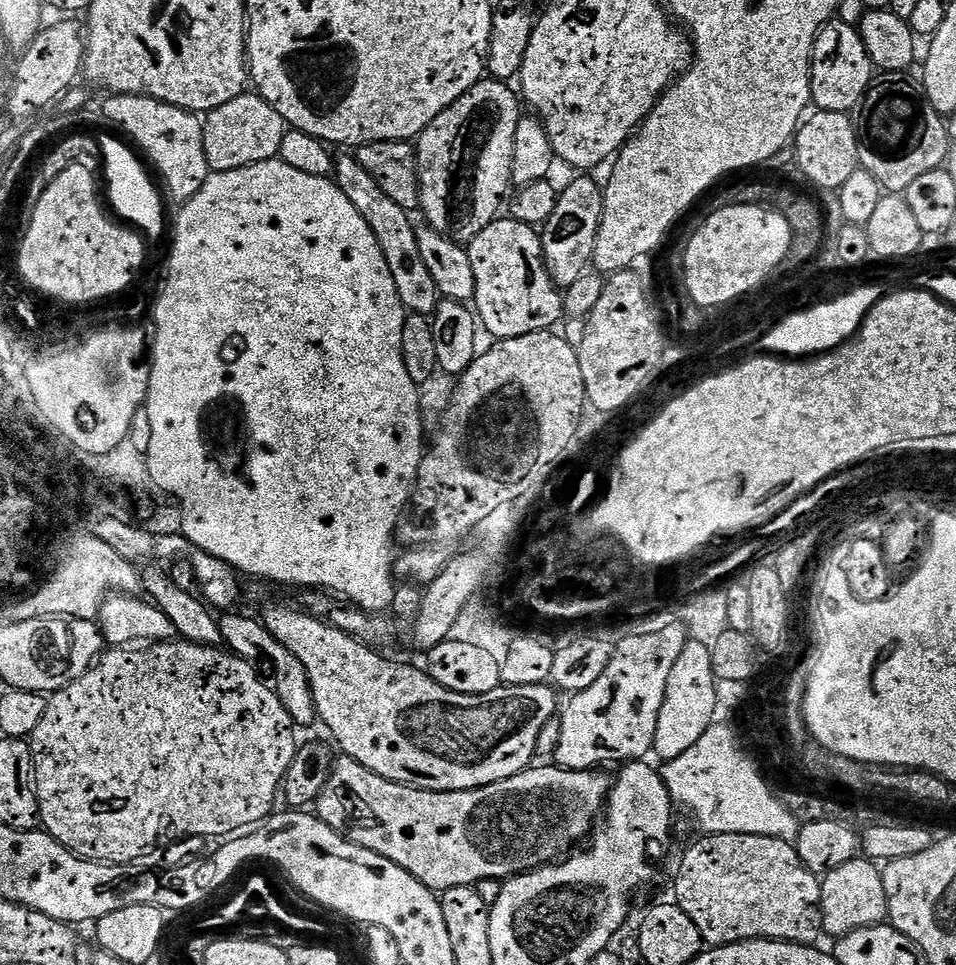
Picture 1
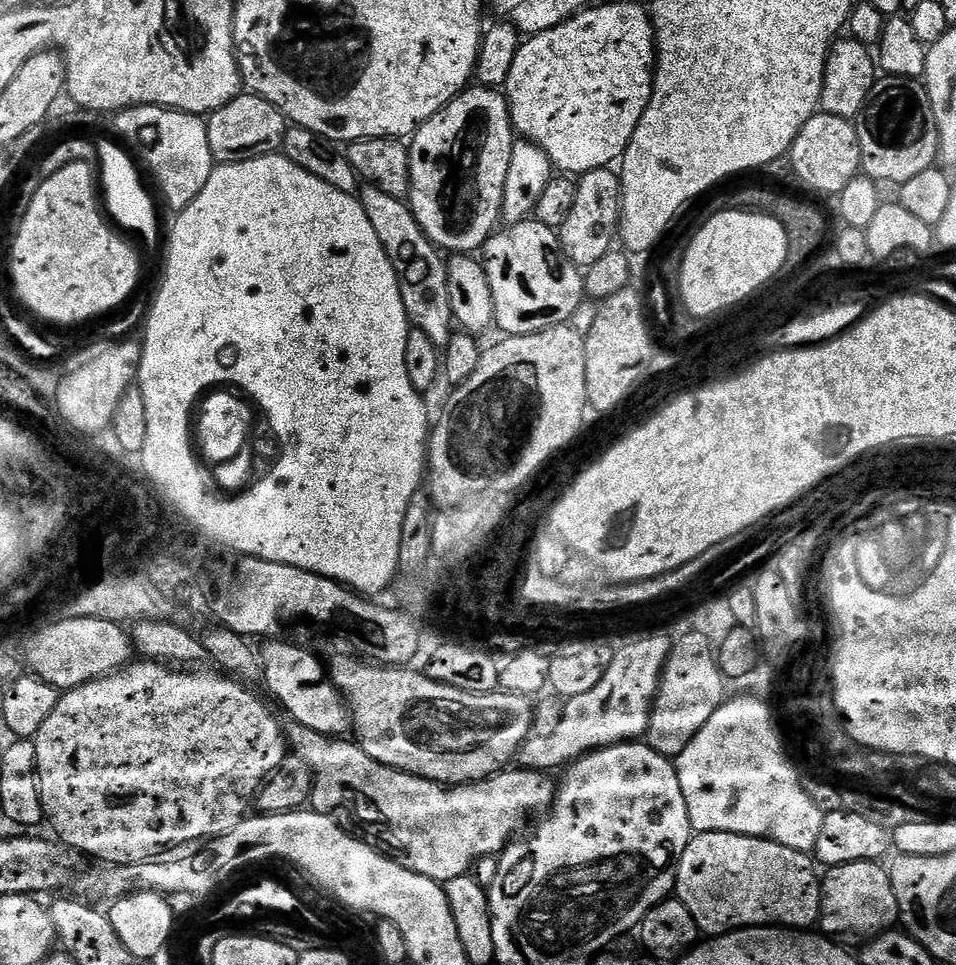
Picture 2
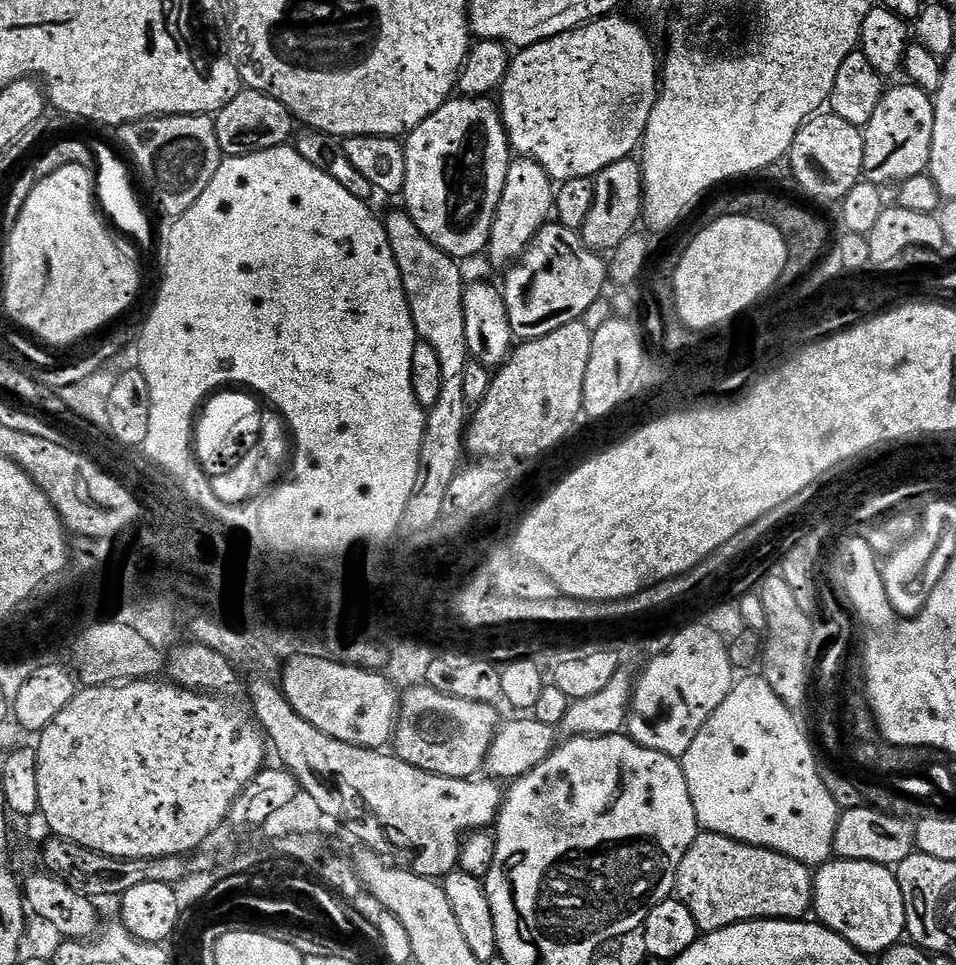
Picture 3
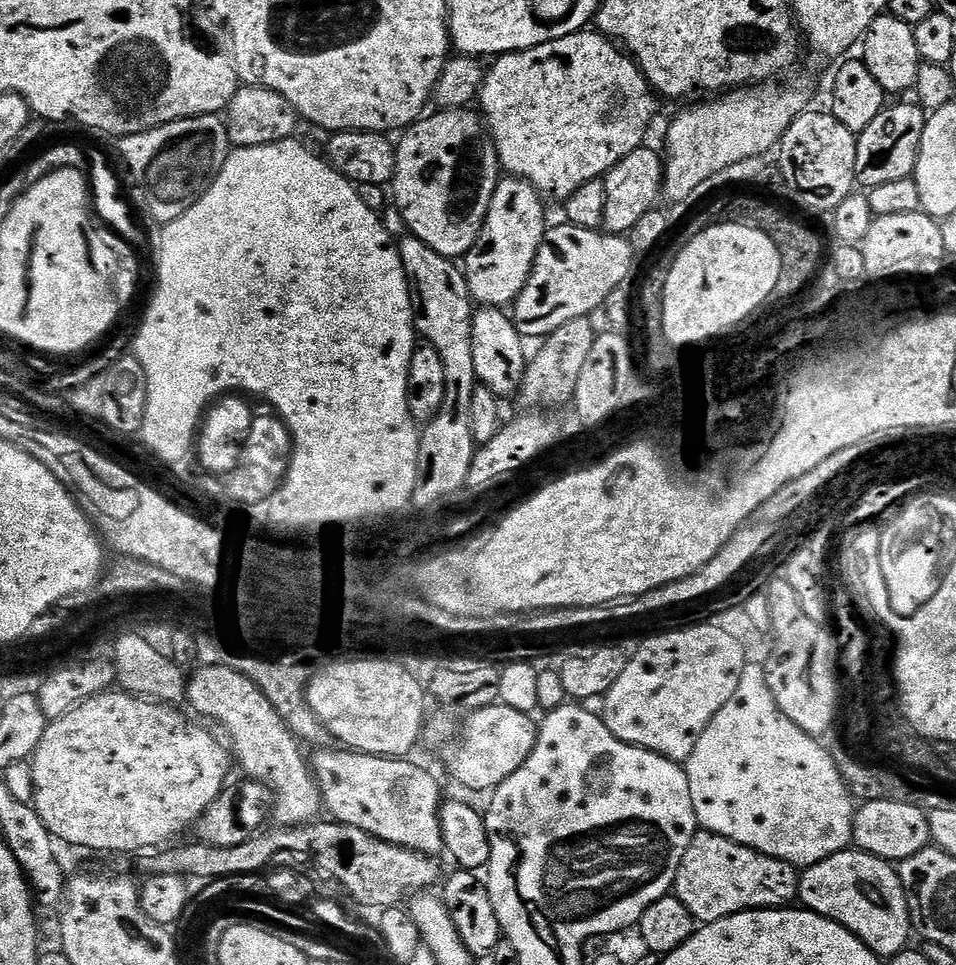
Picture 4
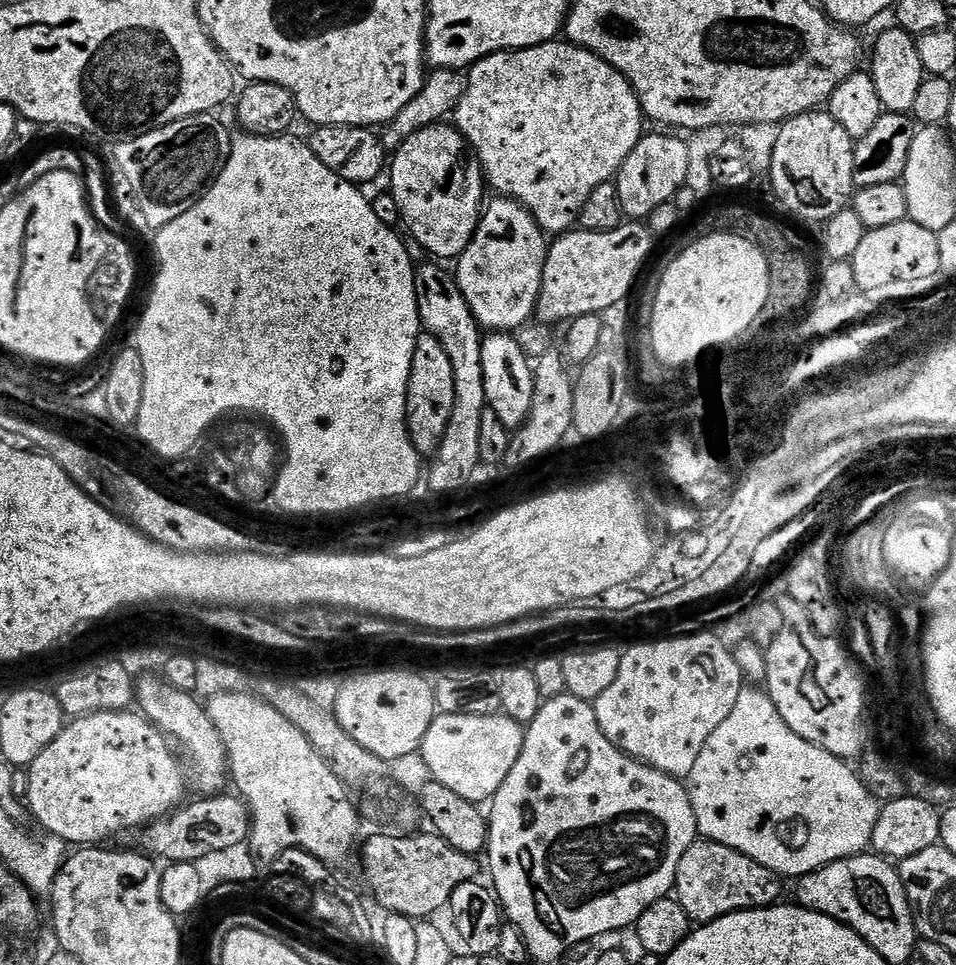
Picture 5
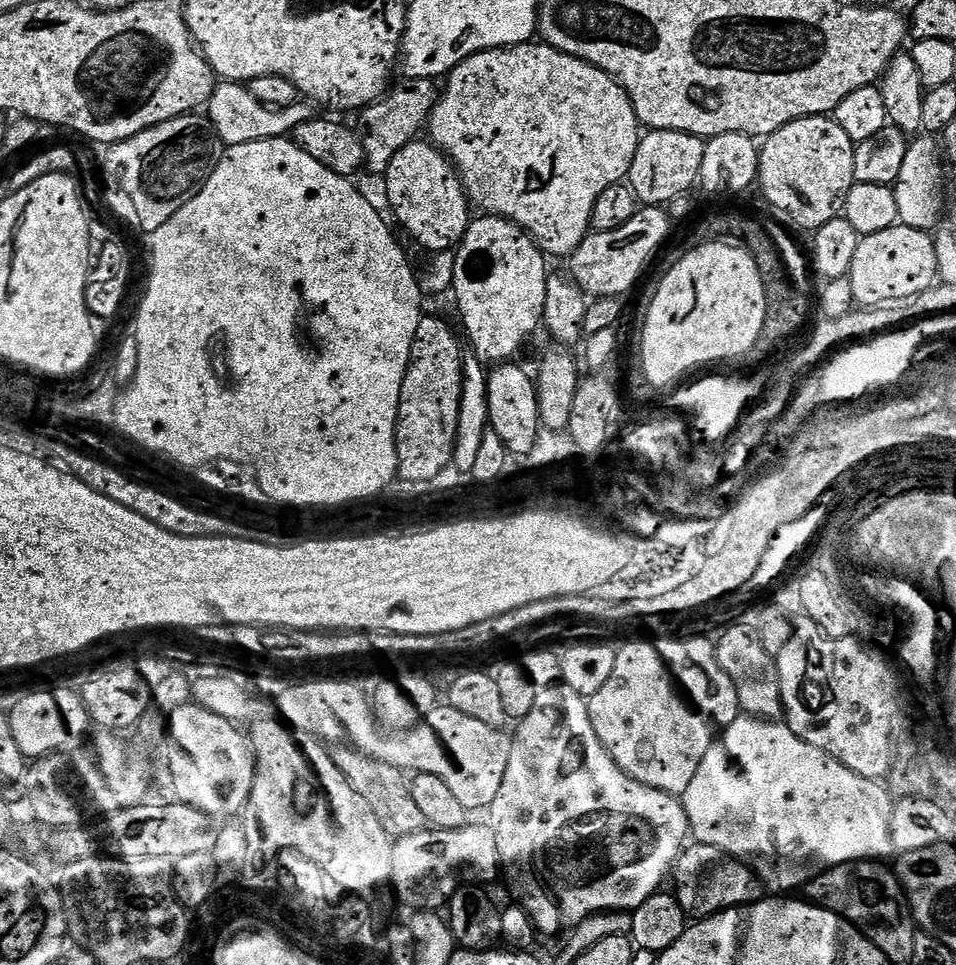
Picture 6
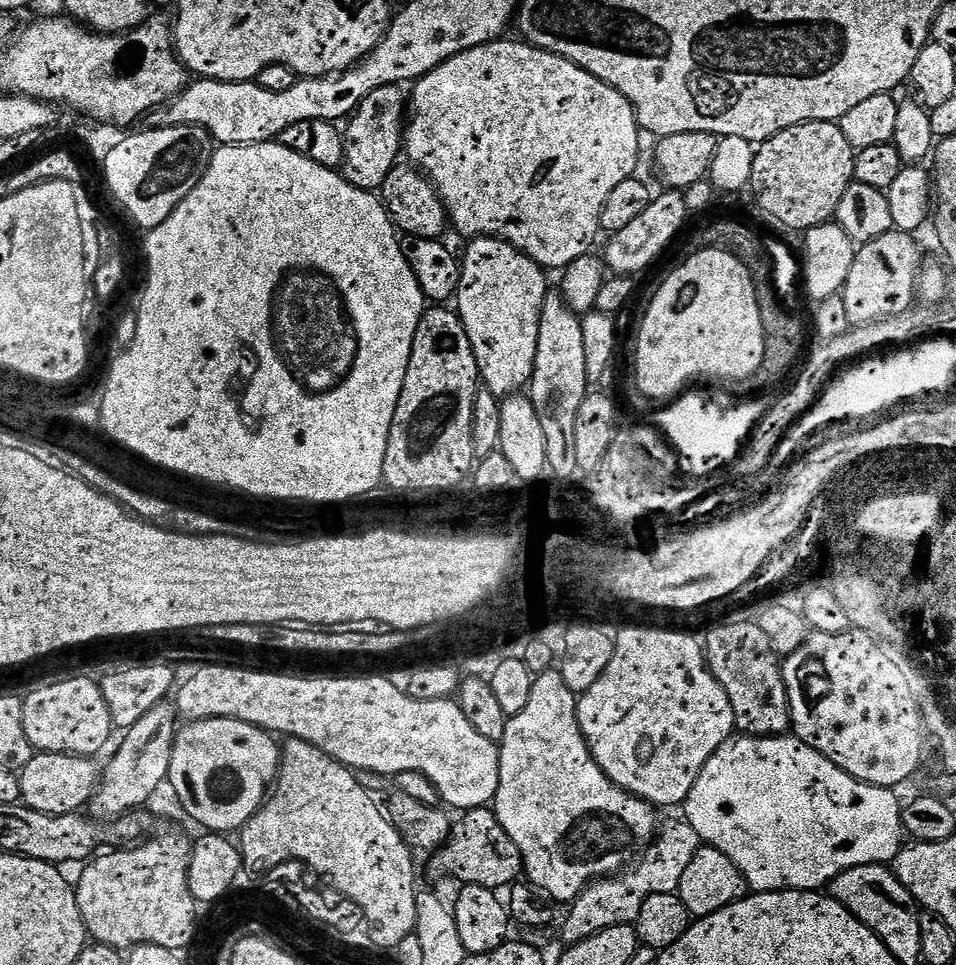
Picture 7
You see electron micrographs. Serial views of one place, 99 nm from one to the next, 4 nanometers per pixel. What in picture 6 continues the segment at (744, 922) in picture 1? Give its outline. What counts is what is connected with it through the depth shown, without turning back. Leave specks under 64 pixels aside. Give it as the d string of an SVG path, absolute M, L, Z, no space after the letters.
M695 842L689 843L681 852L674 865L674 880L676 876L676 889L674 895L682 906L685 914L692 918L712 916L715 912L725 912L727 908L743 908L746 904L756 904L765 899L766 885L760 876L745 861L727 856L718 846L706 846Z

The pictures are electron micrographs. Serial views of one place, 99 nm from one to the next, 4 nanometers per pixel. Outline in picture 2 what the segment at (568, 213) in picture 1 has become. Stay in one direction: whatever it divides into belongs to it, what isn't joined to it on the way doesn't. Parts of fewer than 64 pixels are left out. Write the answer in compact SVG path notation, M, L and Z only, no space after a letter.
M611 167L583 173L576 184L574 206L566 222L558 229L563 259L581 270L594 266L606 253L613 251L620 227L620 178Z

